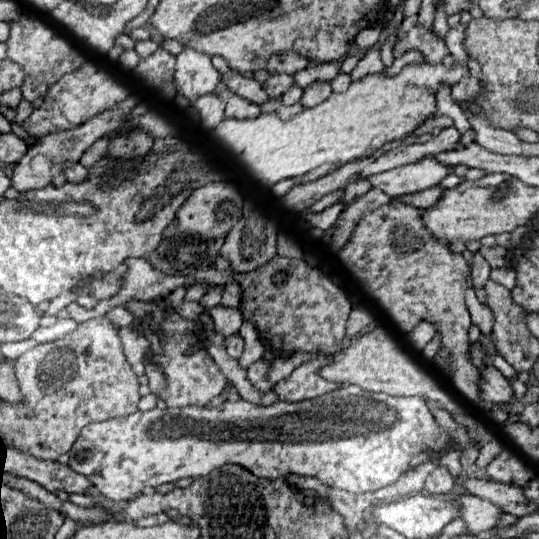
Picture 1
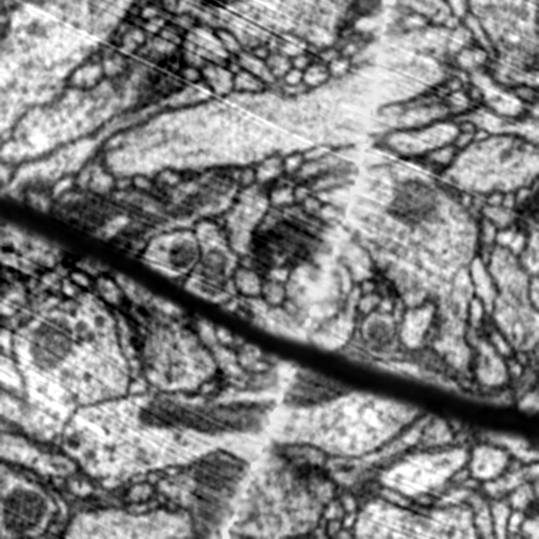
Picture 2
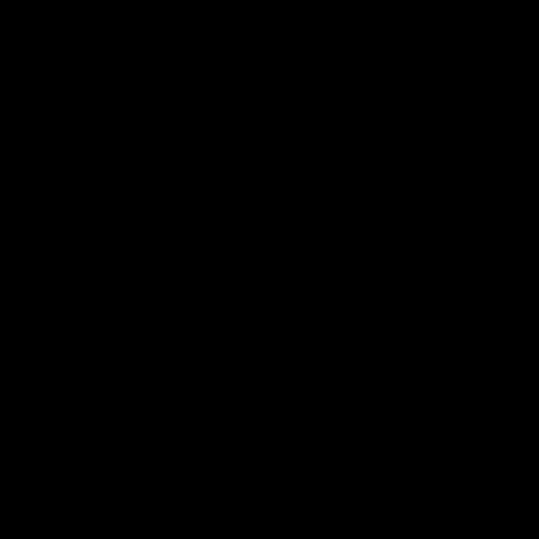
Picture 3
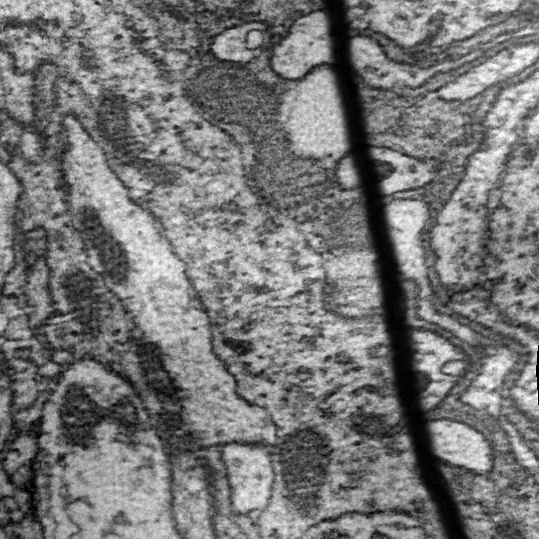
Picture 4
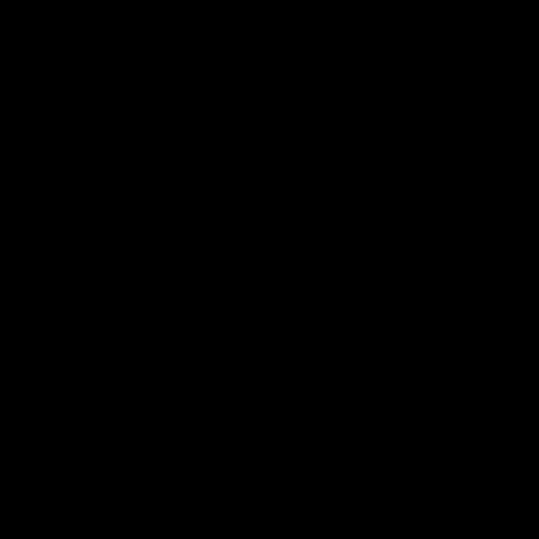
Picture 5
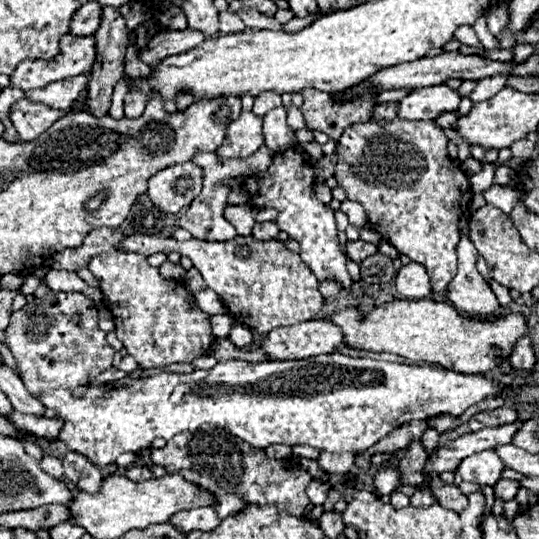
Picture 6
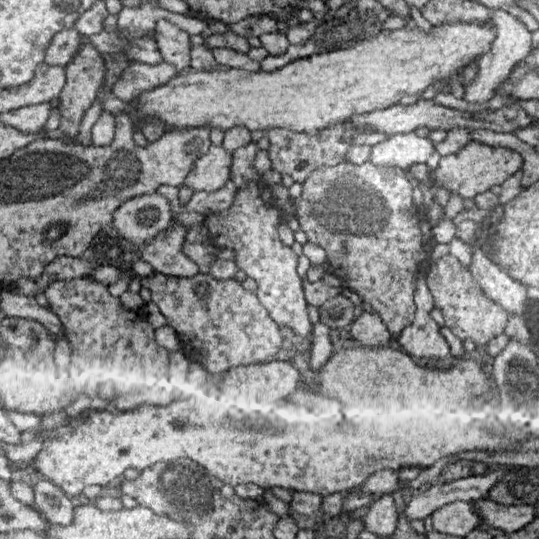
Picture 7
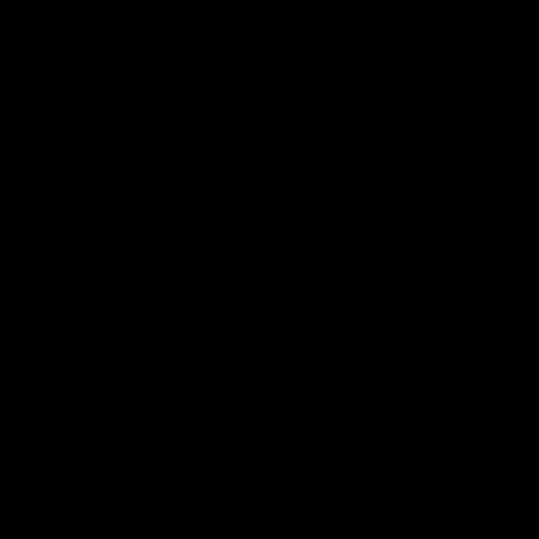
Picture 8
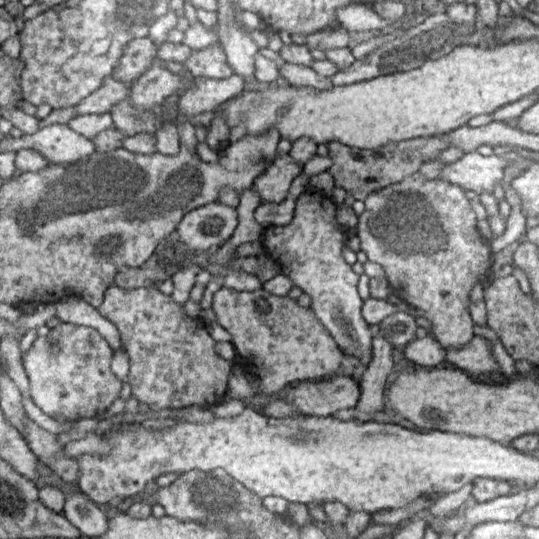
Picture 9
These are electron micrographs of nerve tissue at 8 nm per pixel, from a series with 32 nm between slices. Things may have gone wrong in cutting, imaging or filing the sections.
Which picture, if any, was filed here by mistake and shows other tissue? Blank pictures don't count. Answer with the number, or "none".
4

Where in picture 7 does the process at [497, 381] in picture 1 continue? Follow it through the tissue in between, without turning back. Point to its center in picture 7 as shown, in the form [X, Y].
[422, 339]

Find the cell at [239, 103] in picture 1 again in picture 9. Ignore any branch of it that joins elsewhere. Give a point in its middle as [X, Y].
[266, 71]

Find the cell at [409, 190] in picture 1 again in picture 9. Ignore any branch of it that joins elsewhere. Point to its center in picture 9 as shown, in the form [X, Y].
[479, 174]

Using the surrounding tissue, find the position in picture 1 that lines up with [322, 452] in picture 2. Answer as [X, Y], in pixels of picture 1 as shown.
[328, 486]

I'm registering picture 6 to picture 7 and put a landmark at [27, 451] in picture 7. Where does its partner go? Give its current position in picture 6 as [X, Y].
[54, 426]

